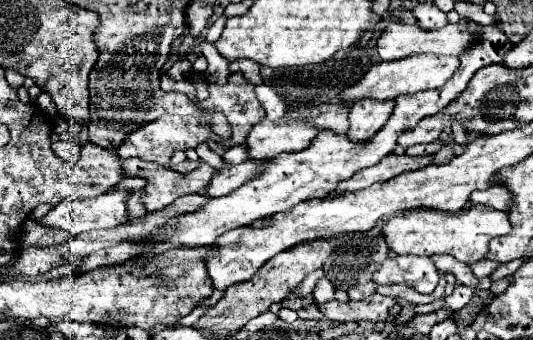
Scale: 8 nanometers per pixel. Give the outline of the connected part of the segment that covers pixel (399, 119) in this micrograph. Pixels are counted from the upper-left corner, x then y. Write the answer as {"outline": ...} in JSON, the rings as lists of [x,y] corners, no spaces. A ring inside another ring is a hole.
{"outline":[[[470,21],[470,27],[484,41],[474,45],[472,49],[468,49],[462,55],[462,65],[456,71],[456,75],[450,81],[446,81],[444,87],[426,89],[426,91],[418,91],[414,95],[398,97],[392,117],[388,119],[384,129],[380,129],[380,133],[376,133],[376,137],[372,141],[354,145],[352,141],[346,139],[346,135],[336,135],[332,131],[320,131],[316,135],[316,141],[312,141],[312,145],[308,145],[308,149],[302,149],[300,153],[282,153],[280,157],[270,159],[268,165],[264,165],[264,169],[260,169],[258,177],[254,177],[252,181],[246,181],[244,185],[240,185],[240,189],[232,191],[230,195],[210,199],[208,203],[200,205],[200,209],[196,209],[192,213],[180,213],[178,217],[172,217],[162,227],[162,231],[156,237],[152,237],[152,241],[156,241],[160,235],[164,235],[164,239],[158,241],[156,245],[132,245],[132,241],[122,241],[116,247],[108,247],[108,249],[100,249],[96,253],[90,253],[88,257],[84,257],[82,267],[68,265],[68,261],[64,261],[64,265],[56,265],[56,269],[50,269],[48,273],[44,273],[44,277],[22,277],[22,279],[24,281],[52,281],[52,279],[58,279],[58,277],[74,277],[78,273],[94,271],[94,269],[100,269],[100,267],[124,265],[130,259],[156,255],[156,253],[166,253],[168,249],[174,249],[174,247],[210,247],[210,245],[214,245],[216,237],[220,237],[222,233],[226,233],[230,229],[246,227],[246,225],[252,225],[254,221],[268,219],[268,217],[274,217],[278,213],[288,213],[288,211],[292,211],[294,205],[298,205],[302,201],[324,199],[328,193],[332,193],[338,187],[340,181],[350,179],[356,171],[360,171],[364,167],[372,167],[382,157],[392,153],[392,149],[396,147],[398,135],[412,129],[420,119],[424,119],[428,115],[434,115],[440,109],[444,109],[450,101],[454,101],[466,89],[468,81],[472,79],[472,75],[480,67],[500,63],[502,57],[510,51],[512,45],[510,45],[508,37],[504,35],[504,31],[500,31],[500,29],[492,27],[492,25],[480,27],[480,25],[472,23],[472,21]]]}

